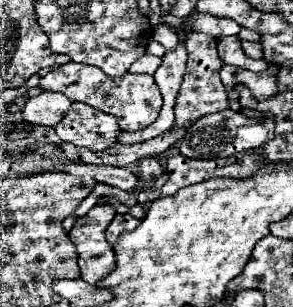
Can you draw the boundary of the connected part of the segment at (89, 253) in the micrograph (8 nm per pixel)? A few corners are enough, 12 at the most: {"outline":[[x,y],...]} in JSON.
{"outline":[[109,204],[77,218],[69,236],[81,278],[97,284],[113,270],[115,252],[105,230]]}

